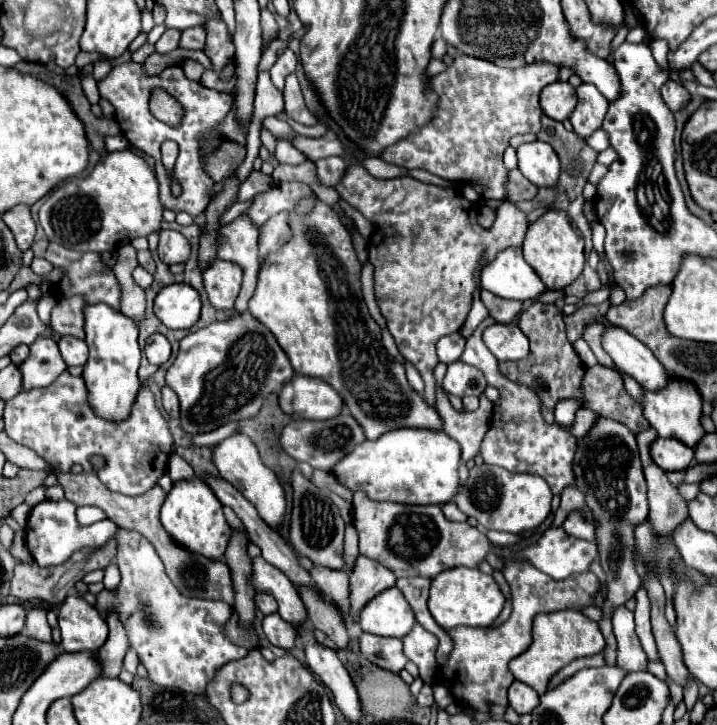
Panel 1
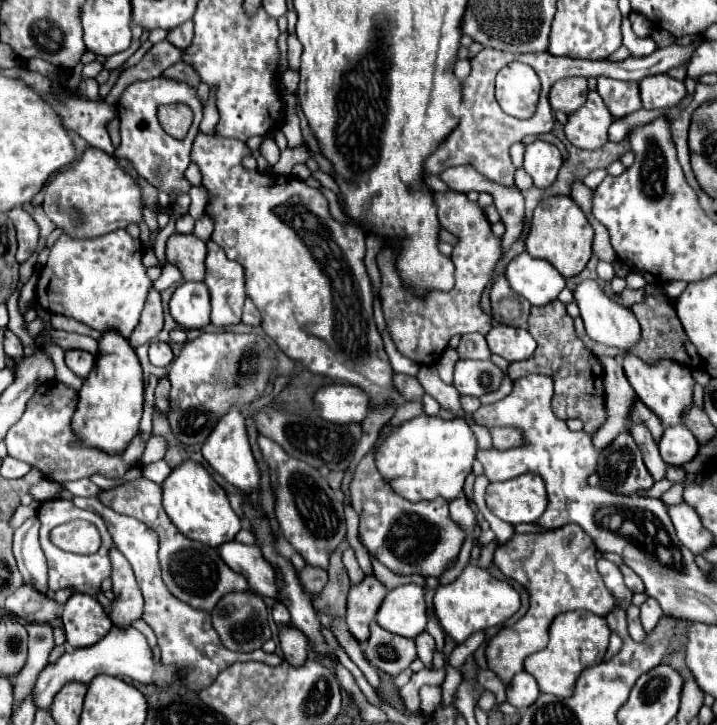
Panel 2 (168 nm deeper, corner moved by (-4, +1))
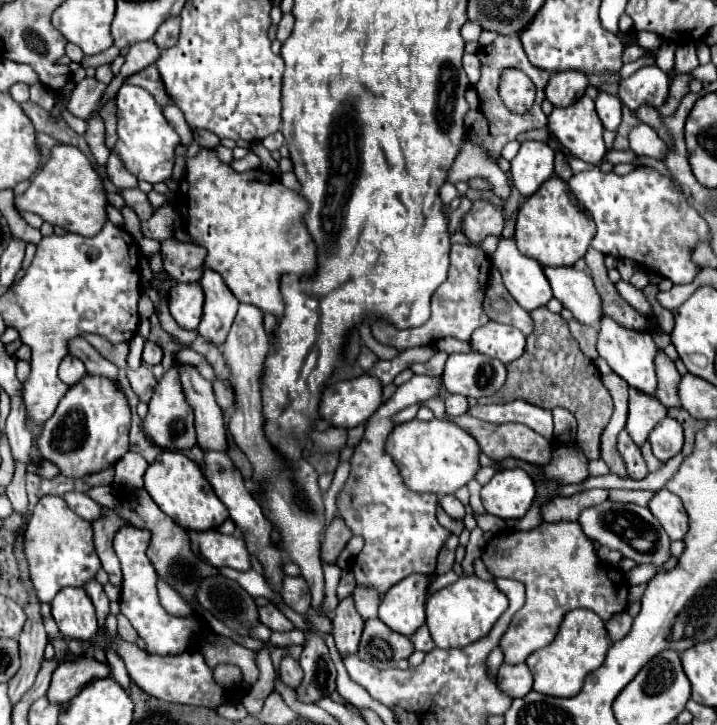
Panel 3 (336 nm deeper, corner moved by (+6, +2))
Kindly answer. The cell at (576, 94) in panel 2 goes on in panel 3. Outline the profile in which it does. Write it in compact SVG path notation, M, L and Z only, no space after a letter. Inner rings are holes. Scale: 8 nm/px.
M556 72L546 84L546 100L554 106L564 108L576 102L588 86L588 80L582 72Z

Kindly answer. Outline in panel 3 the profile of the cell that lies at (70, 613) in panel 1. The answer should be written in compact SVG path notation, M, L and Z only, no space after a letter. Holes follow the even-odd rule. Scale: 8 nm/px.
M64 588L52 600L52 616L60 632L76 640L92 640L98 632L92 600L84 588Z

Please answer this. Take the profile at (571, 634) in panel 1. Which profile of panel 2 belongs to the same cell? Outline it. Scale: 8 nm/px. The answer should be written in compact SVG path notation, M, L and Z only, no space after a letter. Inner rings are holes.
M568 611L554 619L550 627L550 643L544 651L538 651L526 659L526 671L538 681L538 687L542 693L552 693L558 697L570 697L576 685L578 675L598 665L604 659L604 653L608 649L608 637L610 629L604 617L592 613L592 611Z

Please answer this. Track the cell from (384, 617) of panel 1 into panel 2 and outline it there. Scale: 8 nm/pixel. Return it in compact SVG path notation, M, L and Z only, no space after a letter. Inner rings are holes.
M408 583L392 589L378 611L376 621L390 633L398 633L402 637L420 635L426 629L424 587Z

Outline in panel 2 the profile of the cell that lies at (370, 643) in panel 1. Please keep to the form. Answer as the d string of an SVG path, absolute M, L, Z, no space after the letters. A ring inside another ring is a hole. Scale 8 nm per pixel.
M374 621L370 623L370 639L366 643L366 657L376 669L394 677L402 669L410 667L410 663L416 659L416 643L414 639L400 637L382 629Z

